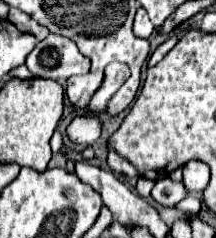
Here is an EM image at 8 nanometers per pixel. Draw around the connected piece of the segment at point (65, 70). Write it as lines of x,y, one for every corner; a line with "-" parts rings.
49,35
39,41
27,55
27,69
35,77
65,81
73,75
89,71
89,59
77,49
77,45
61,35

